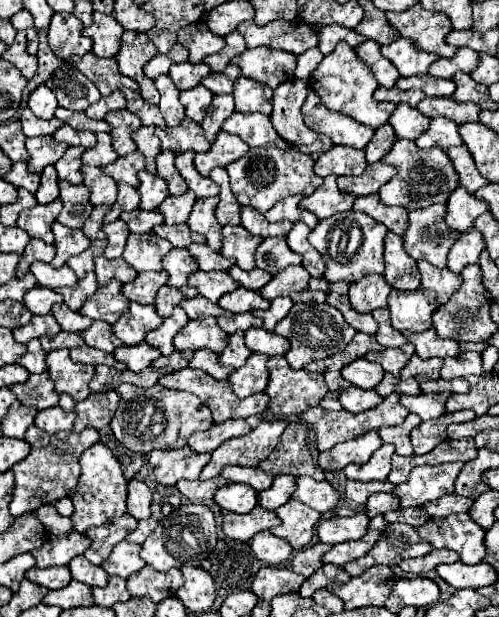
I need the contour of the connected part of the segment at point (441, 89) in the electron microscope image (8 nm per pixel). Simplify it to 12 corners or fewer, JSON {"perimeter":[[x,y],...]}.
{"perimeter":[[431,75],[399,77],[397,89],[421,89],[431,97],[451,97],[455,83]]}

